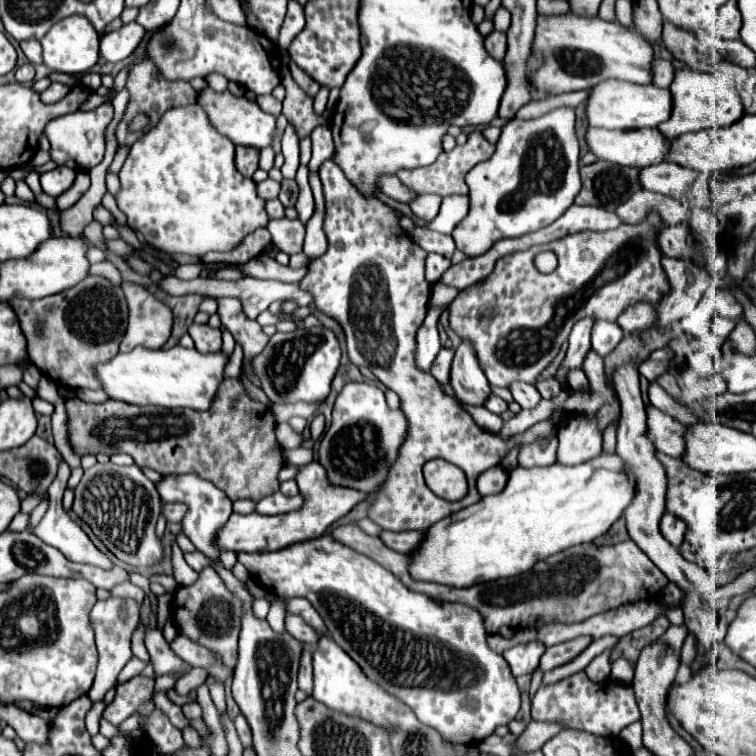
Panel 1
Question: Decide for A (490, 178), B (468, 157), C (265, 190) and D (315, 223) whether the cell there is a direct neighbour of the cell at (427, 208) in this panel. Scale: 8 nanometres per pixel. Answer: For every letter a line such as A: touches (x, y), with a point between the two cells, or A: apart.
A: apart
B: touches (430, 193)
C: apart
D: apart

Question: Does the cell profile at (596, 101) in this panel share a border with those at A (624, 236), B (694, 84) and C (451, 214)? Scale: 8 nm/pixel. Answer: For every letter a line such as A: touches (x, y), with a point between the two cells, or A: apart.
A: apart
B: touches (670, 110)
C: apart

